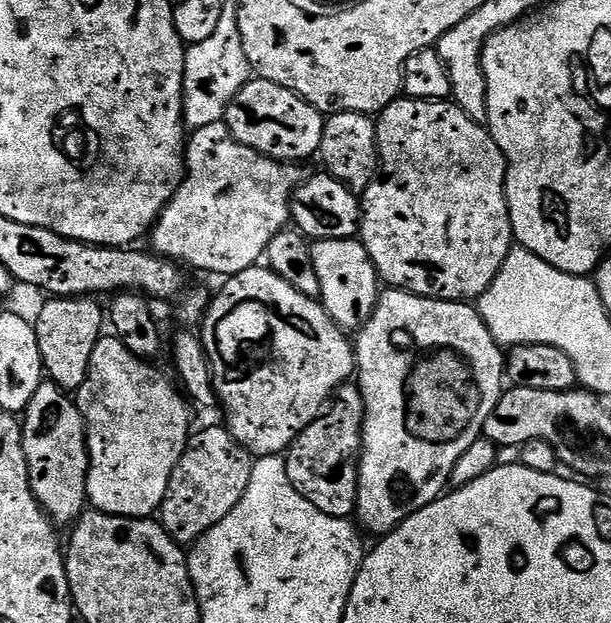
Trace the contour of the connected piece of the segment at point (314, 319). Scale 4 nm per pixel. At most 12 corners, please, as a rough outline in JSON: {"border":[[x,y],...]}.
{"border":[[267,265],[198,330],[226,429],[283,455],[356,374],[349,335]]}

